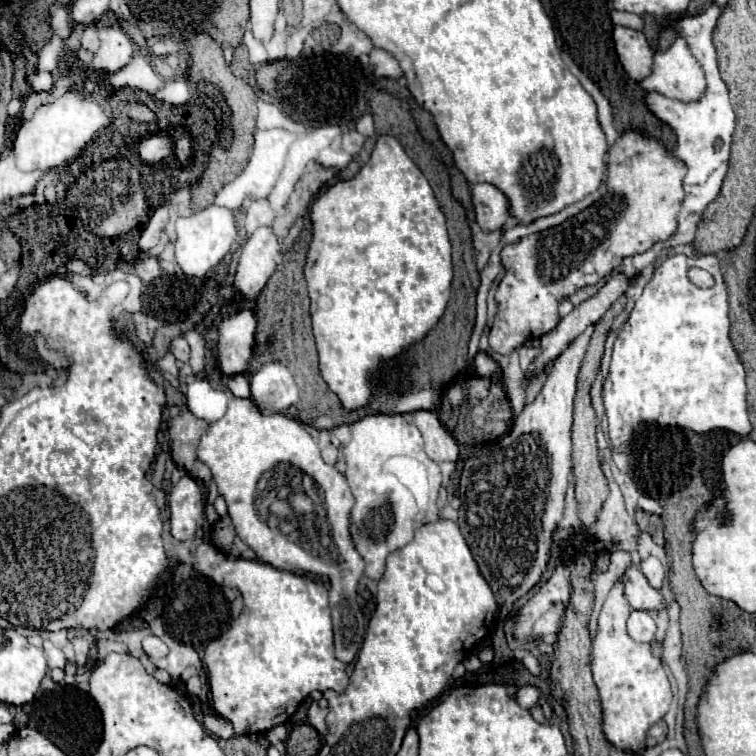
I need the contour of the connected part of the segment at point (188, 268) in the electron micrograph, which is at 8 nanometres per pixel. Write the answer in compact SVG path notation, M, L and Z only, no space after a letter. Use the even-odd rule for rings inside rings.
M208 206L200 212L194 212L188 218L180 218L176 222L176 260L180 268L184 270L186 276L200 276L220 264L220 260L228 254L236 240L236 214L228 208L218 208L218 206Z

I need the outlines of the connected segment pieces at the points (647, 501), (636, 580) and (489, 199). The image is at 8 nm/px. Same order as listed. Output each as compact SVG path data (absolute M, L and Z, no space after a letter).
M642 496L642 498L638 500L638 508L644 510L644 512L648 512L648 514L660 514L660 512L662 512L660 502L654 500L654 498L648 498L648 496Z
M630 566L624 574L626 582L624 582L624 596L630 602L630 606L634 610L654 610L660 612L666 608L666 598L660 590L652 588L650 582L646 580L646 576L636 568Z
M474 184L472 186L472 202L476 210L476 222L482 230L492 232L500 230L504 222L510 218L506 196L492 184Z

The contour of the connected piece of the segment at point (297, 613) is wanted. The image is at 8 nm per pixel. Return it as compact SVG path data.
M206 542L198 544L194 558L194 568L200 574L208 576L214 582L222 582L222 586L236 586L244 598L244 610L230 624L228 632L218 640L212 640L204 650L212 708L216 714L232 722L236 736L266 732L278 724L284 724L312 690L324 692L332 688L336 692L342 692L348 686L346 666L334 658L332 618L328 608L328 590L324 584L314 582L306 576L278 570L258 560L230 560Z

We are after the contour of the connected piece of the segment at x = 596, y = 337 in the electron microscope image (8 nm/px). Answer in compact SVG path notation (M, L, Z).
M620 296L610 310L604 314L604 318L596 324L596 330L592 334L586 358L582 362L580 374L578 374L578 392L576 392L576 400L574 400L574 426L572 426L572 474L574 474L574 484L576 484L576 502L578 502L578 518L582 522L582 526L592 526L598 520L598 512L602 510L602 504L608 496L608 482L602 476L600 470L600 456L598 456L598 444L596 444L596 428L598 428L598 420L596 420L596 412L592 408L590 402L590 388L596 380L598 368L600 368L600 360L604 354L604 342L606 342L606 334L614 322L614 318L622 312L626 304L626 296Z

